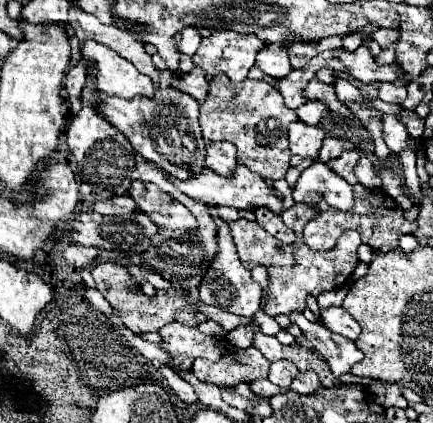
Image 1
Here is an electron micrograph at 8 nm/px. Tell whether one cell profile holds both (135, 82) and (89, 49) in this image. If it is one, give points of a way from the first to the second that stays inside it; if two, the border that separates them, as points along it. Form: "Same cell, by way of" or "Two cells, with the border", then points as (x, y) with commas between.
Same cell, by way of (113, 69)

